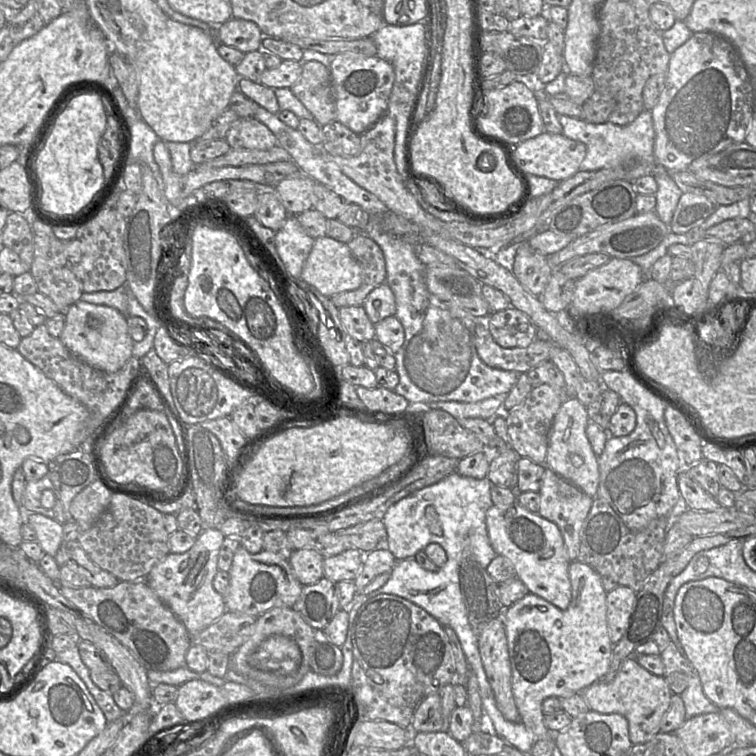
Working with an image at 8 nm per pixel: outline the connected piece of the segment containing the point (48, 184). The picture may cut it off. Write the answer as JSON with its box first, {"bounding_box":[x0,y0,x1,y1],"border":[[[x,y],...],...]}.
{"bounding_box":[35,93,122,216],"border":[[[99,93],[73,97],[58,115],[35,160],[35,170],[41,186],[40,201],[45,210],[67,216],[83,214],[94,205],[108,183],[113,180],[120,165],[122,152],[117,151],[117,143],[106,141],[104,144],[103,133],[108,124],[108,116],[116,119],[110,114],[103,95]]]}

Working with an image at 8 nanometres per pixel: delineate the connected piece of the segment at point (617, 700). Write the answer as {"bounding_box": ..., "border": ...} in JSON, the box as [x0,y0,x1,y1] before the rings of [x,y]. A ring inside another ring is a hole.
{"bounding_box":[582,657,673,745],"border":[[[634,657],[622,663],[618,674],[610,682],[594,683],[582,693],[591,710],[602,714],[621,714],[628,720],[629,738],[633,745],[646,743],[660,732],[661,721],[673,695],[663,677],[651,674]]]}

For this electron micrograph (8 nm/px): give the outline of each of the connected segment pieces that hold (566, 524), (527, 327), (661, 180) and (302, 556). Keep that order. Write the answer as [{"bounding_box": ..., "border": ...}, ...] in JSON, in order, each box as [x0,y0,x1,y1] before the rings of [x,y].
[{"bounding_box":[538,467,593,562],"border":[[[548,467],[545,468],[543,473],[538,494],[540,497],[538,514],[558,526],[563,536],[569,560],[571,562],[576,561],[580,551],[581,530],[591,509],[593,498],[586,495],[578,487],[563,479]]]},{"bounding_box":[487,307,538,348],"border":[[[514,307],[491,312],[487,317],[487,328],[495,342],[503,348],[527,347],[538,334],[530,318]]]},{"bounding_box":[654,164,683,226],"border":[[[657,164],[657,171],[654,173],[658,184],[655,212],[667,226],[670,225],[674,211],[677,207],[683,191],[668,174],[668,171]]]},{"bounding_box":[288,549,324,585],"border":[[[296,549],[288,562],[297,580],[303,585],[318,582],[324,577],[324,557],[314,549]]]}]

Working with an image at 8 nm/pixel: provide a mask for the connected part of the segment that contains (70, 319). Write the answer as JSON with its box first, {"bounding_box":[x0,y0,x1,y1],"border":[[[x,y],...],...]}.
{"bounding_box":[59,300,134,373],"border":[[[79,300],[64,312],[64,328],[59,337],[65,347],[92,367],[114,373],[120,370],[131,358],[134,341],[128,333],[125,317],[116,309]]]}

